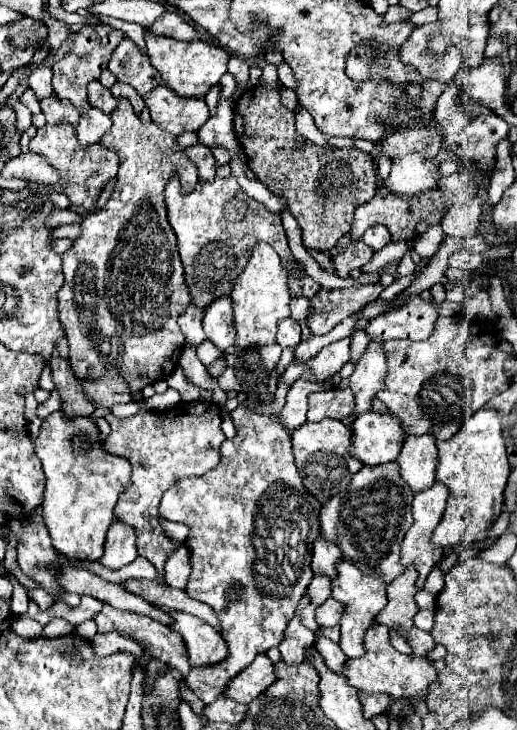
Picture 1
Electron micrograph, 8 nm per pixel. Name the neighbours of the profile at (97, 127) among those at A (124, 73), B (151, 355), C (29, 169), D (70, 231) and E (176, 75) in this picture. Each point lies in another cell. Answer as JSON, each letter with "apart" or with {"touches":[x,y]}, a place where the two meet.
{"A":"apart","B":{"touches":[109,128]},"C":"apart","D":"apart","E":"apart"}

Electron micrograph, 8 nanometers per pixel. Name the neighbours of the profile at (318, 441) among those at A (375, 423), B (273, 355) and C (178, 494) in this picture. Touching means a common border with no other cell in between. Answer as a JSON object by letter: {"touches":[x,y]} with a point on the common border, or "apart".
{"A":{"touches":[350,447]},"B":"apart","C":{"touches":[300,474]}}

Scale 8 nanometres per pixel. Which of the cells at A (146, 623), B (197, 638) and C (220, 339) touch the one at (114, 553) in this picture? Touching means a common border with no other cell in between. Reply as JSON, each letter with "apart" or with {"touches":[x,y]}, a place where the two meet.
{"A":"apart","B":"apart","C":"apart"}

